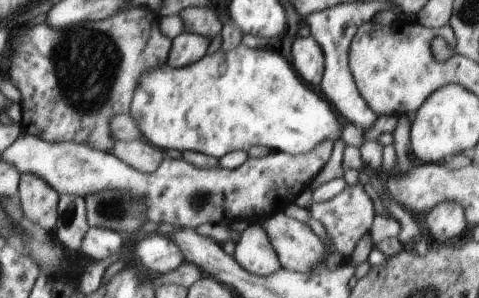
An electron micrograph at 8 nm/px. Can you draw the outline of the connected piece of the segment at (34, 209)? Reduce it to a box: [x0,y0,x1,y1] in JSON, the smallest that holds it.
[19,174,60,231]

